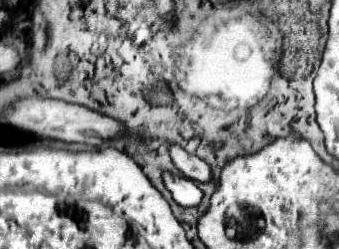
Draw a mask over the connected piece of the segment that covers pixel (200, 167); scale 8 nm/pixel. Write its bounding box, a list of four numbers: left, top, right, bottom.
[169,146,211,184]

